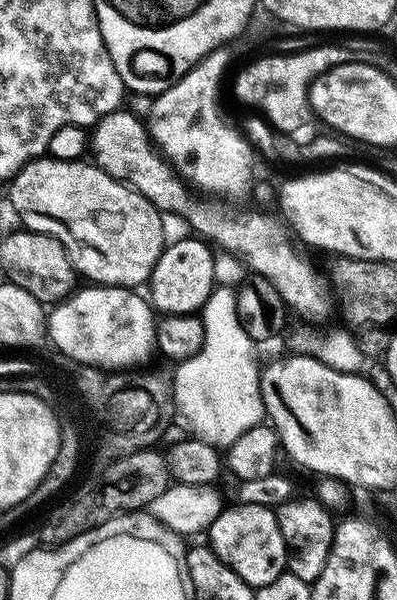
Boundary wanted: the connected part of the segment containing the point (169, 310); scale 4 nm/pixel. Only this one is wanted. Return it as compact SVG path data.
M193 238L197 239L181 239L178 243L170 242L162 251L153 270L153 275L149 278L148 298L151 300L152 306L162 316L191 315L200 312L205 302L209 300L209 295L213 292L215 286L214 248L204 238Z

